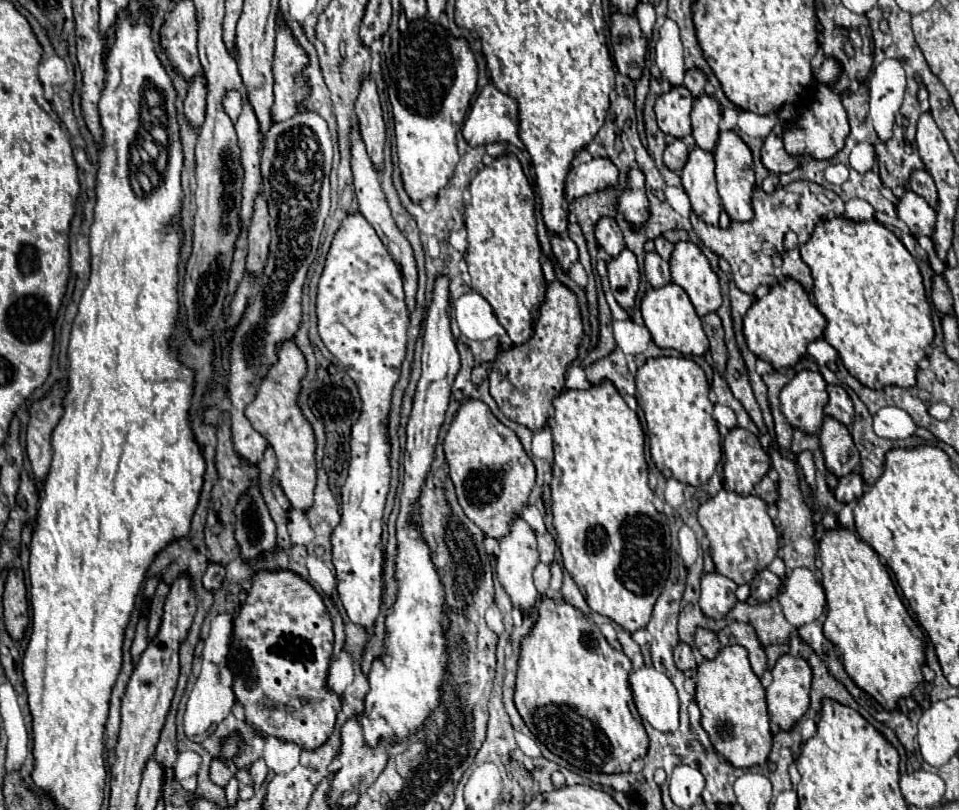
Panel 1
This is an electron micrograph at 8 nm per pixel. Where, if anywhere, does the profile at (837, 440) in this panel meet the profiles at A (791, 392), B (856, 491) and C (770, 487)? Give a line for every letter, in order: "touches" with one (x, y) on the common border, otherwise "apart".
A: touches (821, 424)
B: touches (849, 473)
C: apart

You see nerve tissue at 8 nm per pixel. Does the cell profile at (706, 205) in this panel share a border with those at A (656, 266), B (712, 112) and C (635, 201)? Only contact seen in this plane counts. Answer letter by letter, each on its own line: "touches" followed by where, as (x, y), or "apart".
A: apart
B: touches (702, 148)
C: apart

